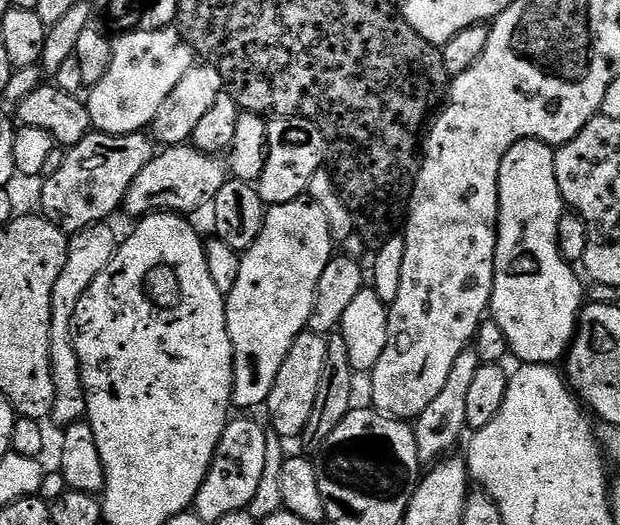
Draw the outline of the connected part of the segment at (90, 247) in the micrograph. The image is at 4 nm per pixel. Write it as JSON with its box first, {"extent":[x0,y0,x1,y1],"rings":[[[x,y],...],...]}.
{"extent":[50,223,120,428],"rings":[[[109,223],[92,224],[80,232],[70,236],[68,262],[64,262],[64,270],[60,270],[60,278],[56,278],[56,286],[52,290],[52,310],[50,322],[50,377],[53,379],[54,400],[51,421],[65,428],[77,423],[85,417],[87,410],[86,391],[83,389],[82,372],[79,369],[79,358],[73,343],[73,323],[76,302],[84,298],[84,294],[96,282],[96,278],[112,262],[118,250],[120,236],[110,229]]]}

